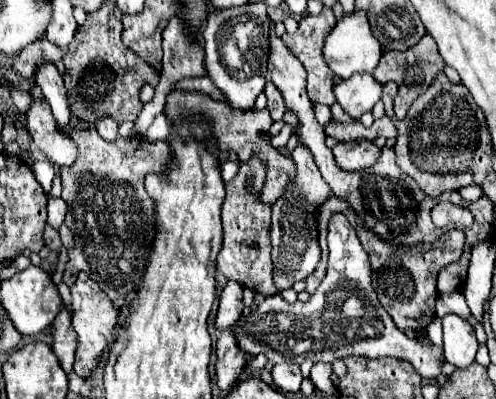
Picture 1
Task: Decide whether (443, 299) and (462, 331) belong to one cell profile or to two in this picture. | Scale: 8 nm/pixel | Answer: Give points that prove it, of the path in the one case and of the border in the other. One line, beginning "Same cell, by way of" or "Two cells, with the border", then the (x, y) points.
Two cells, with the border (442, 319), (447, 313), (452, 313), (457, 314), (458, 316), (460, 316), (460, 318), (463, 318), (464, 320), (468, 321)

